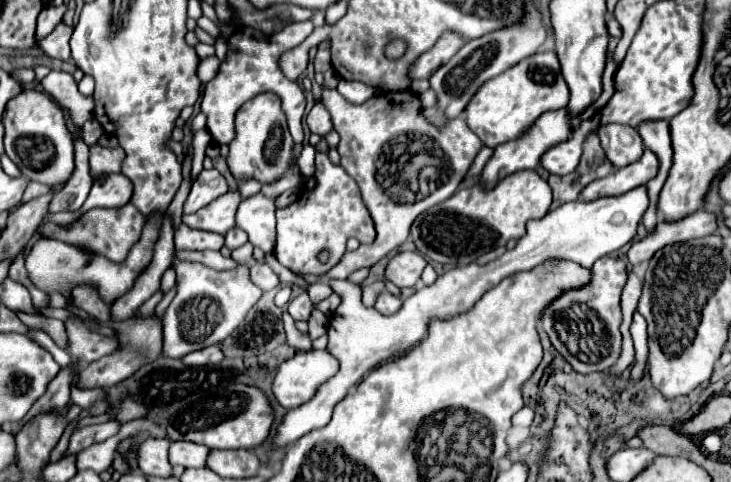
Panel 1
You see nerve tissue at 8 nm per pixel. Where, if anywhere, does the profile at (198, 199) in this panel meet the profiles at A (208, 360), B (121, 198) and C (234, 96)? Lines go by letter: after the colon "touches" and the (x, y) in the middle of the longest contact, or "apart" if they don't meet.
A: apart
B: apart
C: apart

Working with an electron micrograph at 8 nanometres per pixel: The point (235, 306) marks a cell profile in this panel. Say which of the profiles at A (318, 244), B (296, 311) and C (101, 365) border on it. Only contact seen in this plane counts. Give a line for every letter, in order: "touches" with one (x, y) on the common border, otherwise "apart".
A: apart
B: apart
C: touches (162, 335)

